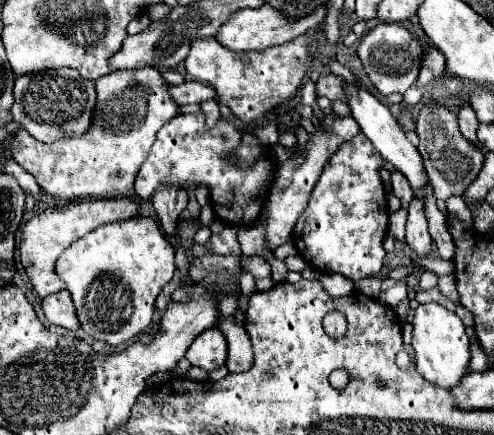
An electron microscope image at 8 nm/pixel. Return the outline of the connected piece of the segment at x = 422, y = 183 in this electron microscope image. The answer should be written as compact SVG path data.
M346 84L346 86L344 86L344 92L346 92L346 96L348 96L350 112L352 112L354 120L360 124L360 130L368 136L368 140L370 140L370 142L374 144L374 148L382 154L382 158L388 160L390 164L394 164L394 168L400 170L400 172L408 178L408 182L410 182L410 186L412 186L412 190L414 190L414 196L420 198L420 200L426 200L426 198L424 198L424 188L426 188L426 184L428 184L428 176L426 176L424 166L422 166L422 156L420 156L420 152L410 144L410 140L408 140L406 134L402 132L402 128L398 126L398 120L392 116L390 108L384 106L374 94L370 94L370 92L362 90L362 88L356 88L356 84Z

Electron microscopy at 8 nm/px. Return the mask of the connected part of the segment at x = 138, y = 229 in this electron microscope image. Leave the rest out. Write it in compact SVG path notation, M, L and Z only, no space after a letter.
M154 218L100 226L64 250L56 262L56 272L72 294L82 330L110 346L118 346L148 328L154 300L170 282L174 270L174 248Z

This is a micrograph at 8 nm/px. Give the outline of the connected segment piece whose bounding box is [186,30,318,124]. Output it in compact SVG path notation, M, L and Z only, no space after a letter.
M312 30L292 42L272 46L264 52L232 52L218 44L214 38L200 38L190 44L190 52L186 56L186 72L194 80L212 86L220 104L228 106L244 124L252 124L270 108L290 100L296 94L312 62L310 48L316 42L318 30Z

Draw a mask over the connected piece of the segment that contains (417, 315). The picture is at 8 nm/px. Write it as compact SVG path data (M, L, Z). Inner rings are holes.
M420 304L414 310L414 320L412 320L412 348L416 356L416 366L418 372L432 384L440 388L452 388L460 382L460 378L468 372L468 360L470 360L470 342L466 336L466 328L462 320L446 310L440 304Z

